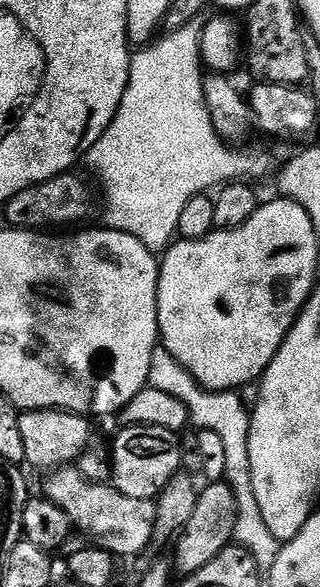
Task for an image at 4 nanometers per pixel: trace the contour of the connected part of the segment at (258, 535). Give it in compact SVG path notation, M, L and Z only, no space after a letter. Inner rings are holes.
M158 346L151 354L151 370L149 371L148 387L163 390L183 402L189 411L189 422L194 429L202 432L219 434L223 441L223 450L227 453L227 470L224 482L234 491L237 503L237 517L235 518L233 540L236 547L245 548L251 558L255 558L257 567L267 570L275 566L275 558L279 554L282 541L267 530L267 522L263 522L263 514L259 514L259 506L255 502L255 490L251 486L251 412L243 406L240 391L212 392L205 388L173 357L163 346Z

